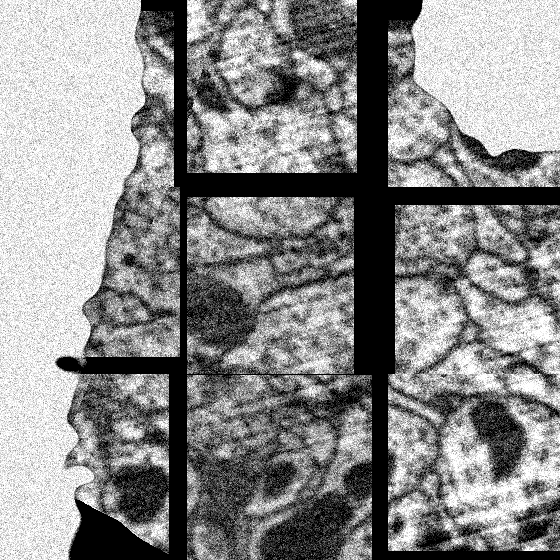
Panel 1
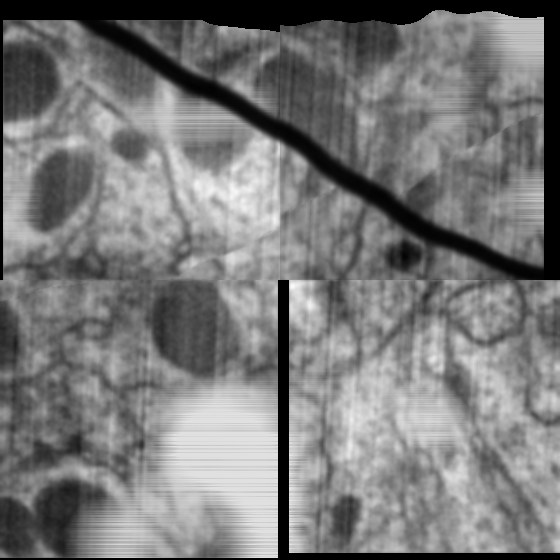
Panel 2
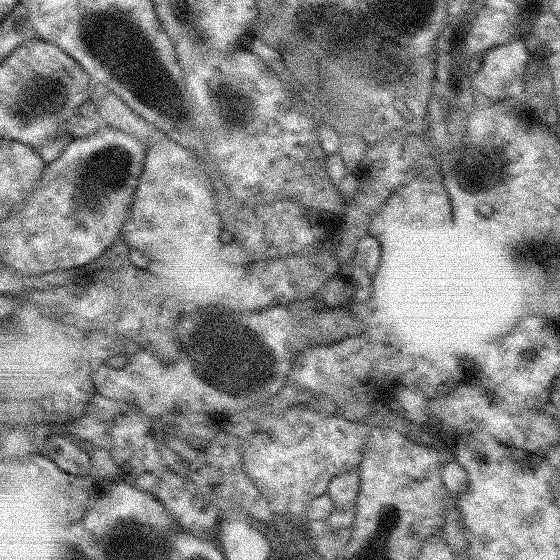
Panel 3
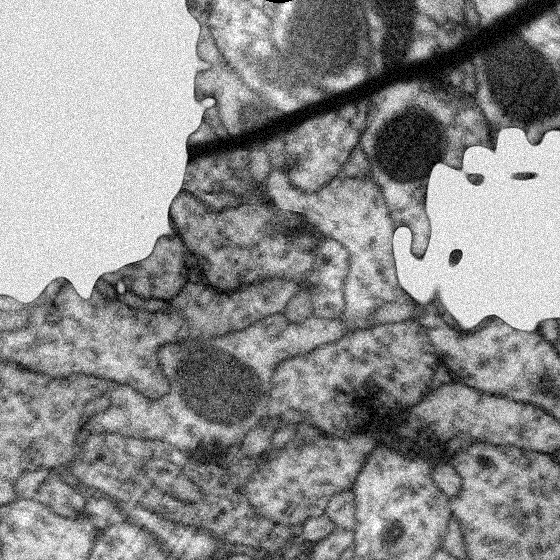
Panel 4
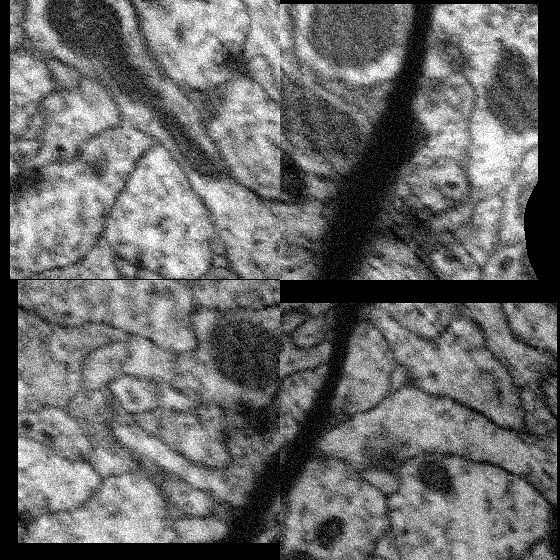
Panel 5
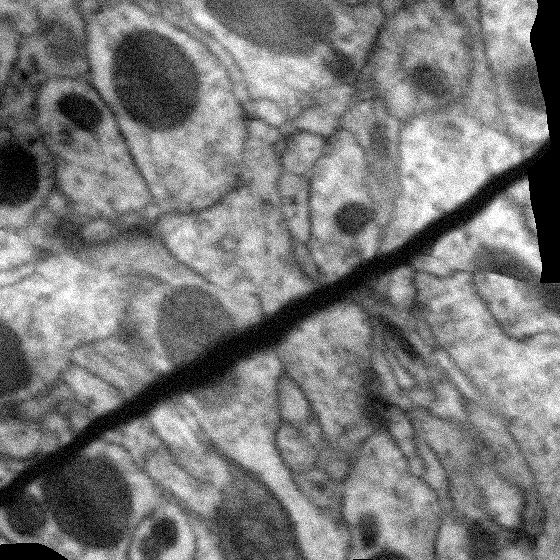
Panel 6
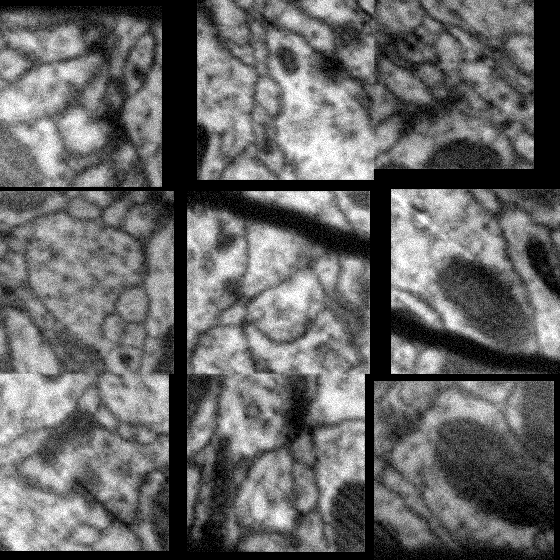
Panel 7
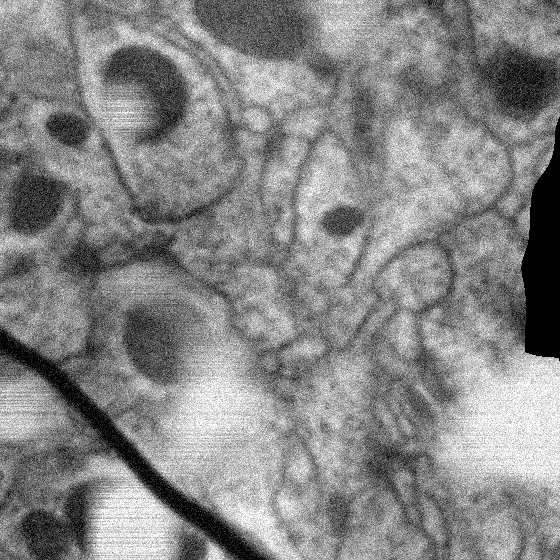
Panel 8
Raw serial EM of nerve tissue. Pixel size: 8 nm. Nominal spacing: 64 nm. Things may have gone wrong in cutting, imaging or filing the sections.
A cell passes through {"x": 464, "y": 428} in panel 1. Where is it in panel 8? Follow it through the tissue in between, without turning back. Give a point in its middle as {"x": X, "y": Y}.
{"x": 481, "y": 506}

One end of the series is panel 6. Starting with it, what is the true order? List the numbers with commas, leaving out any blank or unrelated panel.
6, 8, 2, 7, 3, 4, 5, 1

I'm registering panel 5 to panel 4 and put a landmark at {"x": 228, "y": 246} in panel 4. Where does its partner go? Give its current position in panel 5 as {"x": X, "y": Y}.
{"x": 270, "y": 238}

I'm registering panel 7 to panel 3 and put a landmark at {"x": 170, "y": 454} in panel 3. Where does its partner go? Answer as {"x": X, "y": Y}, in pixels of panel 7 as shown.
{"x": 501, "y": 80}

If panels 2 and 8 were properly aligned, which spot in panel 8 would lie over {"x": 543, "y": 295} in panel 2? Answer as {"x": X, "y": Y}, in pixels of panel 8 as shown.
{"x": 468, "y": 254}

